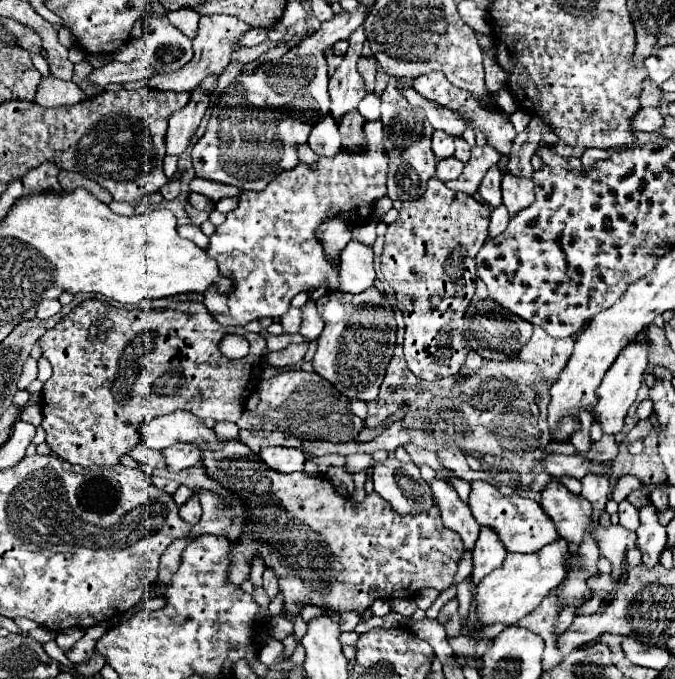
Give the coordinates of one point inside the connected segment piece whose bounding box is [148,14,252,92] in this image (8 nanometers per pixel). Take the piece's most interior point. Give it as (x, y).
(212, 51)

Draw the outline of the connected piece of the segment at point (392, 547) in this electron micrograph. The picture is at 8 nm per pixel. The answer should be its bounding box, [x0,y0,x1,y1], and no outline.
[142,412,464,618]

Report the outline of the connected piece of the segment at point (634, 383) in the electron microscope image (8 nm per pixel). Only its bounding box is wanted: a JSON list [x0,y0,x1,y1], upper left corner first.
[592,340,648,436]

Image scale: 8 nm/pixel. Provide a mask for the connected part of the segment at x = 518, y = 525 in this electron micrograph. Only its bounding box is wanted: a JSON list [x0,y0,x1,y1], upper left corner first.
[468,480,558,552]

